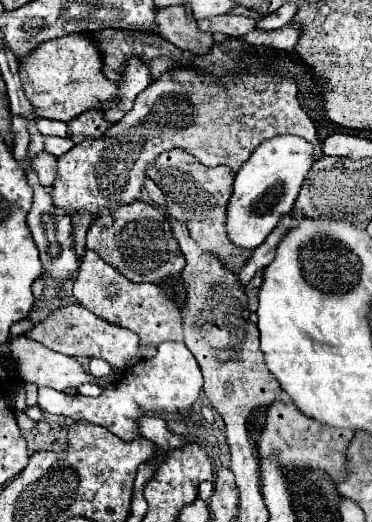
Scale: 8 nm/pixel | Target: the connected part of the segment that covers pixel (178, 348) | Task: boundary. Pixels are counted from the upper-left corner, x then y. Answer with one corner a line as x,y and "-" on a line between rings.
163,342
155,358
139,360
129,366
117,380
117,386
105,388
101,396
65,396
63,392
53,388
39,388
39,406
55,416
67,416
75,422
91,422
97,426
105,426
121,440
131,442
143,438
139,430
139,418
143,418
145,412
179,412
185,408
193,408
199,398
201,386
201,368
189,348
183,342

